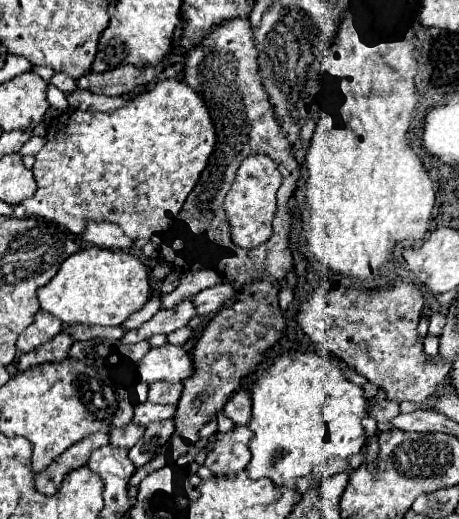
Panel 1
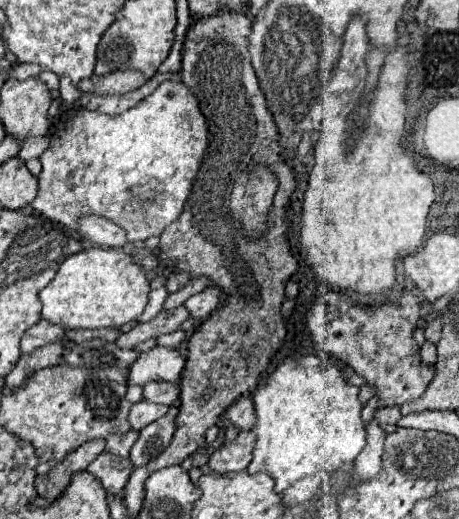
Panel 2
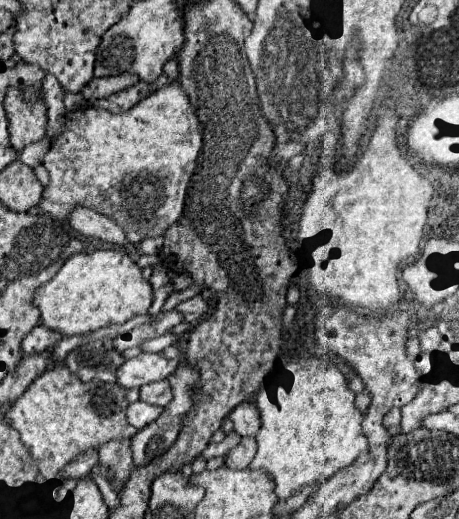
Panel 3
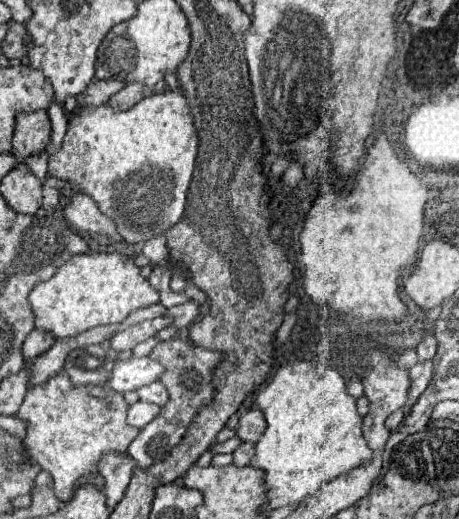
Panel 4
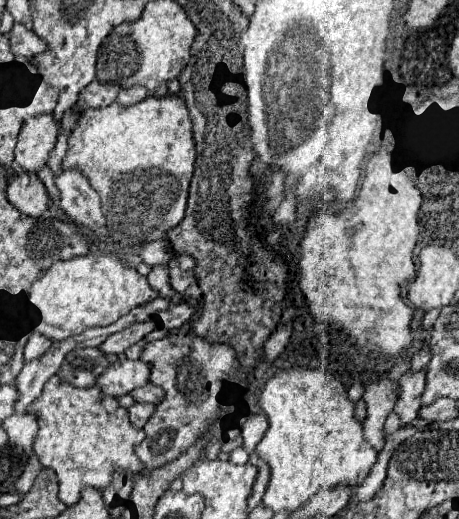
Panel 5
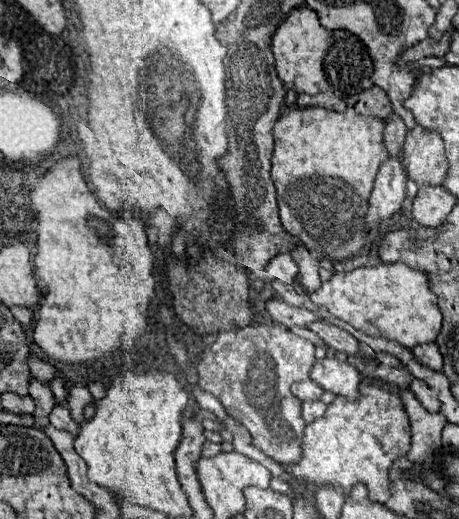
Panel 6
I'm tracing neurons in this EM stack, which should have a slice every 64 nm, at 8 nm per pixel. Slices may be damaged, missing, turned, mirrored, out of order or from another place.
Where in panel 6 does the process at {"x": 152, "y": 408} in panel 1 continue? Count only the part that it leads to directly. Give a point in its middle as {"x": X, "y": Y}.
{"x": 312, "y": 409}

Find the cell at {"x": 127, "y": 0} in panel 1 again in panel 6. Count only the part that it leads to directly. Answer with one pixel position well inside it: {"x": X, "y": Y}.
{"x": 310, "y": 60}

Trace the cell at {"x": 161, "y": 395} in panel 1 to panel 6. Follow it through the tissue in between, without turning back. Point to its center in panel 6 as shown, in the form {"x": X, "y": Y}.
{"x": 306, "y": 389}

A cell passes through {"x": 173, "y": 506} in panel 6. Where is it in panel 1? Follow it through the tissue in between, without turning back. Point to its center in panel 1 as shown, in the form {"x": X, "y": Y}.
{"x": 304, "y": 410}

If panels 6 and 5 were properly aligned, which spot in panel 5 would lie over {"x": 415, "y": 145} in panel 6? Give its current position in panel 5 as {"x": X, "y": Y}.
{"x": 51, "y": 139}

